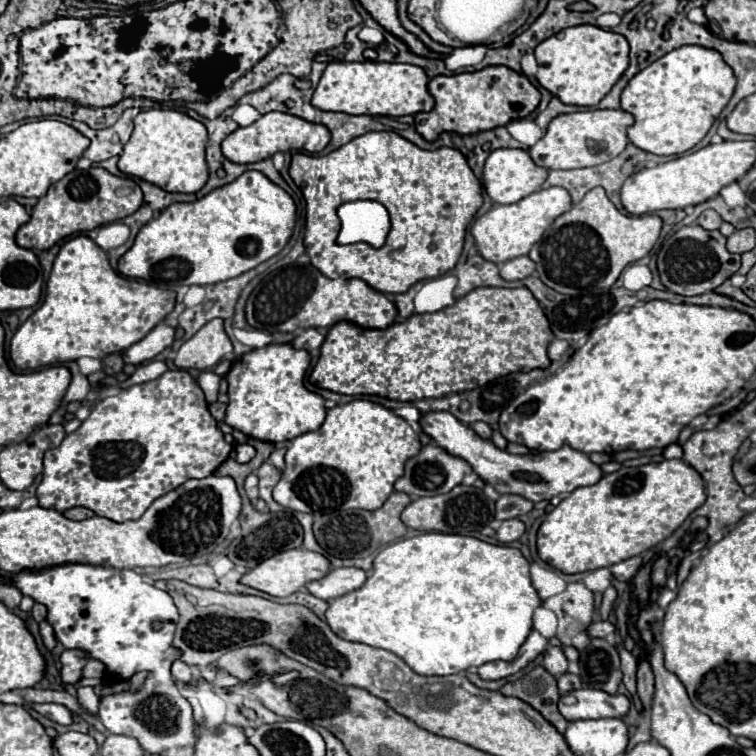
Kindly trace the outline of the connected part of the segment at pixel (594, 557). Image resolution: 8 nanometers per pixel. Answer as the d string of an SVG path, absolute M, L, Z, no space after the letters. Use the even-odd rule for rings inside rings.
M684 460L620 468L592 486L576 488L548 514L538 530L538 556L564 574L612 566L666 540L704 500L704 480Z

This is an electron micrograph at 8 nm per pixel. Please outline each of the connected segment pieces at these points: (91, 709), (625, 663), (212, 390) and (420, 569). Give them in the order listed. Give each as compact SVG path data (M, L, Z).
M79 687L77 698L80 705L90 714L97 714L99 709L99 698L94 692L93 687Z
M620 650L620 658L622 658L622 674L624 674L624 686L630 694L636 694L636 666L638 660L626 650Z
M202 372L198 376L198 382L200 382L200 388L206 392L206 400L212 404L216 402L216 396L218 396L218 384L220 384L220 376L214 374L214 372Z
M442 532L418 534L414 538L406 538L406 540L392 542L390 546L386 546L376 556L374 568L372 568L366 584L354 592L330 602L330 608L326 610L326 622L330 624L330 628L336 636L350 640L350 642L362 642L368 646L390 650L396 656L400 656L416 674L422 674L422 676L448 676L448 674L458 674L472 666L482 666L482 664L494 662L494 660L514 660L518 654L518 648L524 644L524 640L528 638L528 634L532 630L532 614L542 604L538 592L530 584L528 568L530 568L528 560L522 556L522 552L518 548L512 548L512 546L502 546L502 544L496 546L496 544L488 544L478 538L460 536L460 534L442 534Z

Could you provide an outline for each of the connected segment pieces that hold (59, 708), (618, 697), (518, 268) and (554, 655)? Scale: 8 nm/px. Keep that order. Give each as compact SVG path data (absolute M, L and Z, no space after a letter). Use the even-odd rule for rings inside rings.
M26 704L26 708L36 710L38 714L46 716L48 720L52 720L52 722L56 722L56 724L64 724L64 726L72 724L72 714L70 714L70 710L68 710L66 706L62 706L62 704Z
M580 688L572 694L578 698L576 704L558 704L562 716L568 722L582 718L624 718L630 710L630 700L624 694L608 694L594 688Z
M518 256L518 258L512 258L512 260L504 262L504 266L500 270L500 276L504 280L522 280L522 278L526 278L534 272L534 266L536 264L528 256Z
M548 646L544 652L544 668L552 674L552 676L562 676L568 670L568 660L562 652L562 648L556 646Z

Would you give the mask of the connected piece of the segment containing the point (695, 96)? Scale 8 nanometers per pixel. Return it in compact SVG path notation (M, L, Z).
M680 46L640 70L622 92L622 110L634 116L628 138L634 146L676 156L694 148L734 94L736 76L722 54L704 46Z

